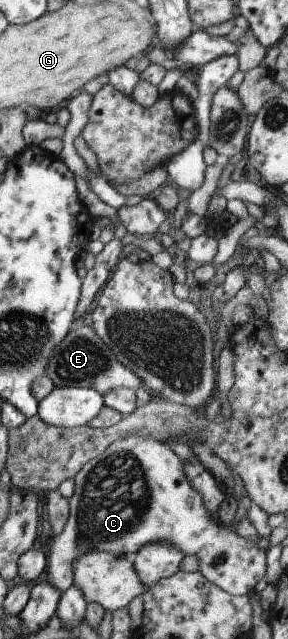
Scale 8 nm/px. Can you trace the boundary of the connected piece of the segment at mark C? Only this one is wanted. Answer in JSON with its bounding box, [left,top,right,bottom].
[42,435,266,595]

